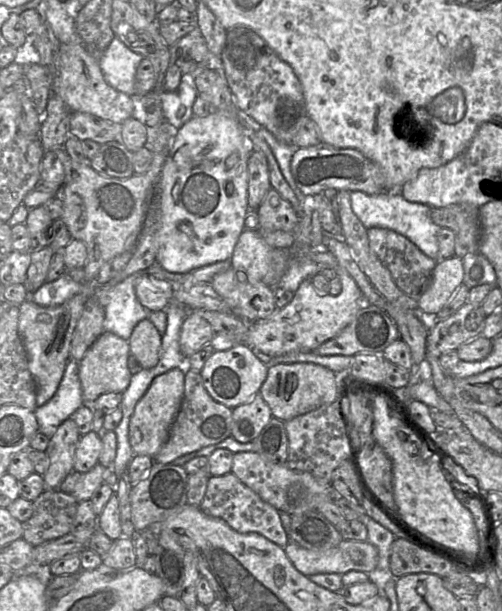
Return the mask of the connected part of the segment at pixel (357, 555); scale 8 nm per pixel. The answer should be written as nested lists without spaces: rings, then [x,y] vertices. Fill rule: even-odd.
[[[343,539],[336,547],[325,551],[310,550],[289,541],[284,551],[294,567],[307,577],[349,571],[371,573],[379,561],[377,548],[367,541]]]

